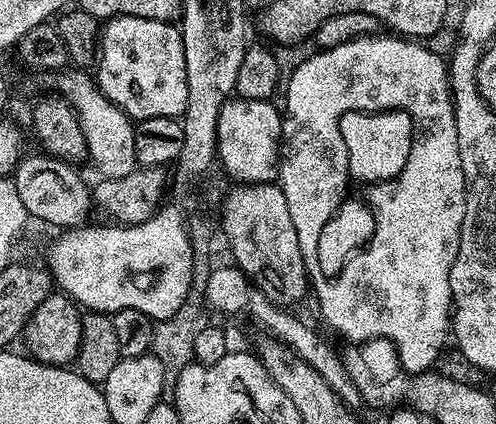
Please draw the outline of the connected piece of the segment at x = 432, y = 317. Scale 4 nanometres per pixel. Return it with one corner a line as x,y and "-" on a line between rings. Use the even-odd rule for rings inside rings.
375,34
373,36
361,36
360,38
356,38
352,42
344,42
340,46
336,46
335,48
323,48
321,50
315,51
315,56
310,56
306,61
303,62
302,65
299,66
298,69
295,70
294,73
290,76
290,81
285,81
284,84
284,92
286,88
286,108
284,104
284,111
282,112
282,135
280,137
280,163
278,165
278,178
277,183
280,185
282,193
284,194
285,200
288,202
288,214
292,214
292,226
296,226
296,238
300,242
300,254
304,258
304,262
306,263
306,275
308,277
309,283
312,285
312,292
318,295
318,308
322,311
322,316
326,319
326,324
330,328
335,328
336,331
339,332
340,335
343,336
346,340
356,340
356,342
363,342
370,339
388,339
391,343
394,344
395,350
398,351
399,354
399,362
401,364
401,371
406,374
417,374
419,372
424,372
435,367
436,361
439,359
440,355
443,354
444,349
447,347
446,344
446,336
448,340
448,333
452,328
452,301
450,299
450,271
452,270
452,266
456,262
456,254
458,253
458,247
460,246
460,234
462,233
462,223
464,222
464,210
466,209
466,179
464,178
464,170
460,166
460,146
458,145
458,135
456,134
456,118
454,117
454,101
450,95
450,77
448,75
448,64
445,59
442,60
437,56
436,53
433,52
430,48
425,48
427,45
425,43
419,42
413,38
403,38
397,34
385,34
386,36
382,36
383,34
-
399,113
401,115
406,115
406,118
409,119
411,128
410,128
410,141
407,145
406,158
402,161
402,165
399,165
395,172
391,173
389,177
384,176
373,176
373,177
359,177
358,173
355,173
353,170
353,165
351,163
351,158
349,156
349,147
347,144
344,144
344,133
340,127
340,120
342,120
344,114
361,114
367,116
369,114
393,114
-
350,188
366,188
365,194
363,193
363,199
365,200
365,204
368,210
372,213
375,220
375,228
374,232
371,234
371,238
364,247
364,253
366,253
366,260
361,260
358,254
355,254
350,257
346,264
343,265
342,269
335,277
328,278
323,274
320,270
320,261
317,258
317,246
320,241
320,234
323,233
324,226
327,225
328,220
332,218
334,214
338,210
340,210
340,206
344,205
344,202
350,201
354,198
353,193
350,192

